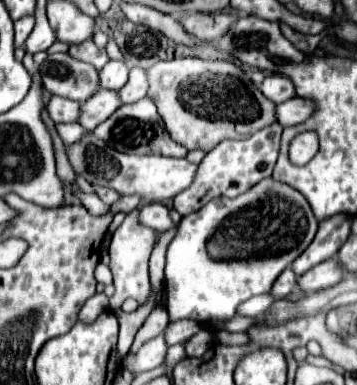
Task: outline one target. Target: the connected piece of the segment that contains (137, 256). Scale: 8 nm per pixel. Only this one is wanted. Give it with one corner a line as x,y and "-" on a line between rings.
137,209
127,213
125,221
117,227
117,231
111,237
109,245
109,255
111,255
111,273
113,273
113,285
115,293
109,299
111,309
119,309
127,297
137,299
139,303
145,303
147,297
151,295
151,285
149,285
149,255
157,243
157,231
139,225
137,221

